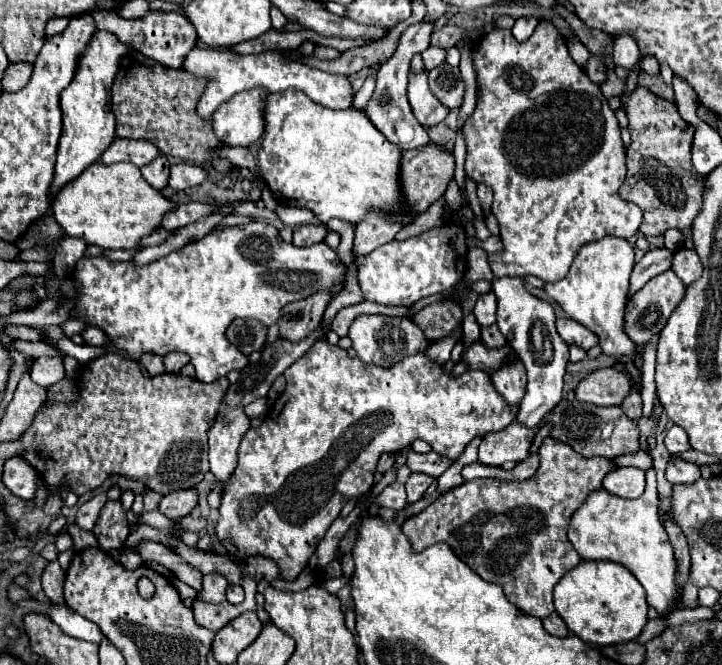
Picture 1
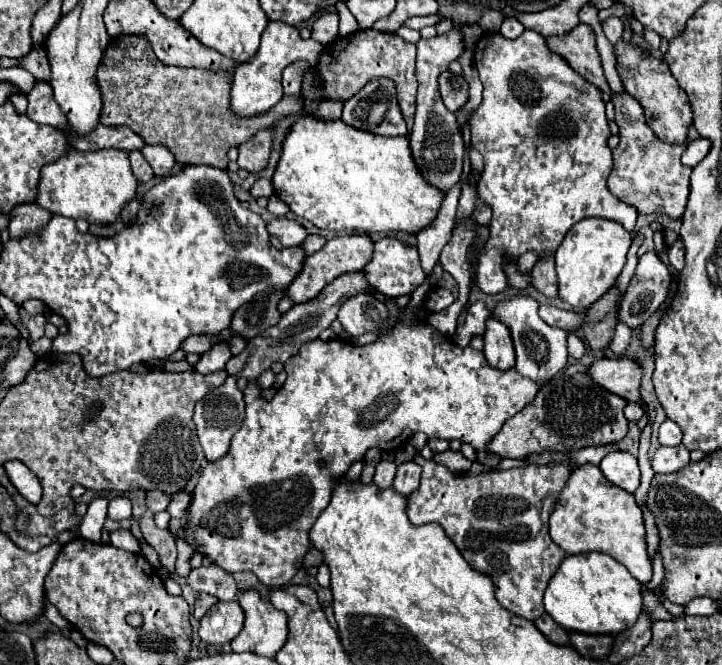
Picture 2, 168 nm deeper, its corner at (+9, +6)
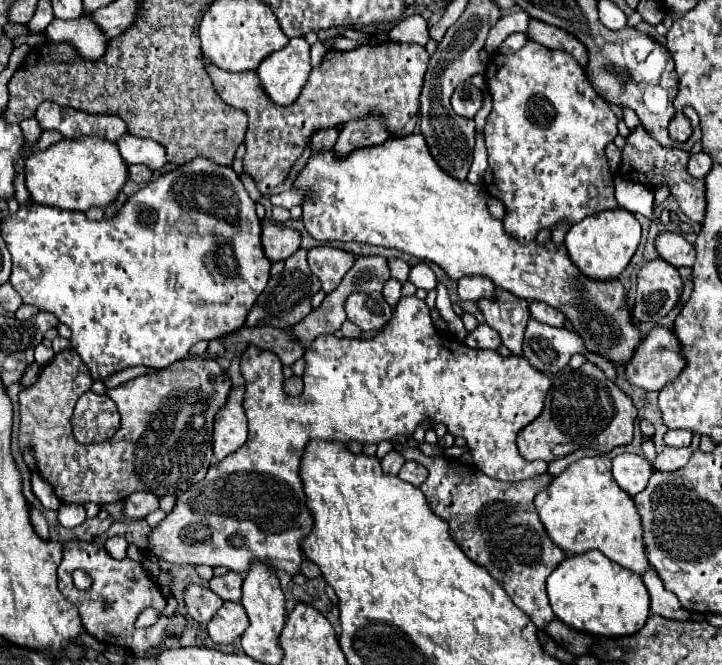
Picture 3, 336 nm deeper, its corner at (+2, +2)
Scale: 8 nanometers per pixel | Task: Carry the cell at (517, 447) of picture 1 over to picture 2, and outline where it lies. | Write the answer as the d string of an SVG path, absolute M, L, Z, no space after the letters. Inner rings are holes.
M560 372L540 388L536 398L526 408L522 408L502 426L502 430L488 444L488 450L500 454L502 458L518 458L518 460L542 452L538 438L532 434L536 426L544 426L546 432L550 434L554 432L556 436L560 436L562 448L566 452L586 446L612 444L628 434L628 420L624 418L626 404L628 402L624 398L608 392L606 388L600 388L588 376L588 372L578 372L574 376L566 376Z

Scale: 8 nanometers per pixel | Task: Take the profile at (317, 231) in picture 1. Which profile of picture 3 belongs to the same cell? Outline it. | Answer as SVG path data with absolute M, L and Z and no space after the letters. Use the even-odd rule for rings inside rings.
M263 220L263 250L271 262L289 258L301 246L301 234L293 228L277 226L273 222Z

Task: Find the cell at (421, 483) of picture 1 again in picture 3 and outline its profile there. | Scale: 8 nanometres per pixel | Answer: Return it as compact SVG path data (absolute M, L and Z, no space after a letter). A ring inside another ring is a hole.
M405 462L401 472L399 472L399 478L409 482L409 484L413 484L415 488L419 488L427 478L427 470L417 462Z

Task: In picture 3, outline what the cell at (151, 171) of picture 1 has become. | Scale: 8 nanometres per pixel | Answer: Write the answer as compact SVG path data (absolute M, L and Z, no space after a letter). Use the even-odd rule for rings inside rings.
M135 164L135 166L129 166L129 178L137 184L147 184L151 182L151 176L153 172L145 166L145 164Z

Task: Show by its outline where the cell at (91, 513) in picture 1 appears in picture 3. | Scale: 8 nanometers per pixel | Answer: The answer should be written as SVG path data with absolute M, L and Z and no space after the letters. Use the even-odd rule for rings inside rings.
M71 504L71 506L61 506L59 508L59 524L67 526L67 528L75 528L81 526L85 522L85 508Z

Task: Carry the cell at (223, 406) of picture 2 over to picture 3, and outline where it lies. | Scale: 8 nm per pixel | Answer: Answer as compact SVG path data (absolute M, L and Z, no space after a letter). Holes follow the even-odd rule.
M233 388L213 420L213 452L217 460L227 458L247 440L247 416L243 408L245 388Z

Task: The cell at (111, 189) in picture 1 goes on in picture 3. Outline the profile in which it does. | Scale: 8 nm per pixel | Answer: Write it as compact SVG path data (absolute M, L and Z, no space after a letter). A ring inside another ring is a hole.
M63 140L63 144L55 144L55 148L47 148L47 152L39 156L31 156L25 168L25 184L35 204L77 212L111 206L127 178L127 162L119 156L117 144L107 144L107 140Z

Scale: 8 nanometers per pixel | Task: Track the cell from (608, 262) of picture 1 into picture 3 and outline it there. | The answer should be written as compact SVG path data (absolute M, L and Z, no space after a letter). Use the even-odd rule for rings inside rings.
M619 208L615 212L599 212L595 216L587 216L579 224L573 224L565 236L565 248L581 274L595 282L609 282L619 278L619 274L627 268L629 260L637 252L639 240L641 224L631 212Z

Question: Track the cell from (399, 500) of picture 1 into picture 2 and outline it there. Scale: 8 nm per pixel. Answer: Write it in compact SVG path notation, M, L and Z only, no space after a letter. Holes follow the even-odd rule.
M380 460L376 464L376 474L374 474L374 482L380 486L380 488L388 488L392 484L396 476L396 464L390 462L390 460Z

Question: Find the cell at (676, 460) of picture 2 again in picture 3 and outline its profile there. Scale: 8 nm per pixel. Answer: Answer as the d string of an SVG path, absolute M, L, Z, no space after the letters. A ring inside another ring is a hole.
M694 434L689 448L669 448L669 446L665 446L665 450L661 454L657 454L657 458L655 458L655 470L673 472L673 470L683 468L689 462L689 458L695 454L695 450L699 448L700 440L701 436Z

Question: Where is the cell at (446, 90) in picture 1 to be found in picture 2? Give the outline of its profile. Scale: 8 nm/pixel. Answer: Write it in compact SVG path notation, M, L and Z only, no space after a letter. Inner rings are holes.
M450 70L442 72L438 82L442 100L450 108L450 112L462 110L462 106L468 102L468 82L460 74L454 74Z

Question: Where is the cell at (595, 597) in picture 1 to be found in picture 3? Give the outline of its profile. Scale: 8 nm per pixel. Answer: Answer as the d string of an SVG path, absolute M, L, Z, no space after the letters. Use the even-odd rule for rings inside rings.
M593 550L565 558L547 578L547 594L555 616L563 624L593 636L635 634L645 626L649 616L649 594L641 576Z

